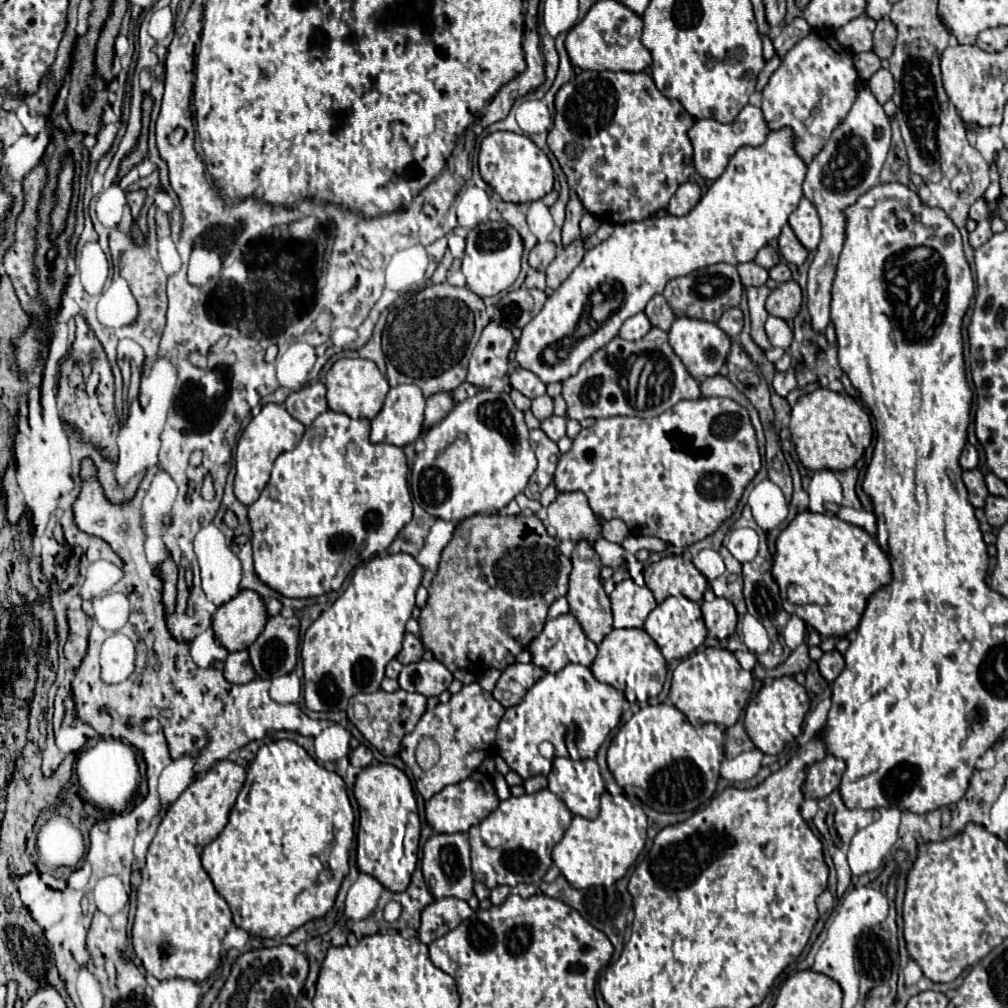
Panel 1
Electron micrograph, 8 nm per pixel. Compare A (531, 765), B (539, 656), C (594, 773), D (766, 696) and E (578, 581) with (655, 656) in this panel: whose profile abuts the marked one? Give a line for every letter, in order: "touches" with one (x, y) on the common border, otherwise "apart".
A: touches (609, 684)
B: touches (595, 657)
C: apart
D: apart
E: touches (605, 635)

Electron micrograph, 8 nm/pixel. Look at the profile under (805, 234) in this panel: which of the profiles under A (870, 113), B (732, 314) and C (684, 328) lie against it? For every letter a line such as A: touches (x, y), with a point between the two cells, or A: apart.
A: touches (819, 219)
B: apart
C: apart

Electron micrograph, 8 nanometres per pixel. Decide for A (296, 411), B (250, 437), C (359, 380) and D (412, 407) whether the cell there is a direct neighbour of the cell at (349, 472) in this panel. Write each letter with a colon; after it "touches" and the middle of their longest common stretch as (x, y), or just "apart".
A: touches (316, 417)
B: touches (272, 466)
C: touches (348, 415)
D: touches (381, 442)

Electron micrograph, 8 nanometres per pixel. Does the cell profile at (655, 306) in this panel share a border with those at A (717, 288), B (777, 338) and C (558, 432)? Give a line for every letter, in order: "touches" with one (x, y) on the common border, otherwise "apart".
A: touches (668, 305)
B: apart
C: apart

